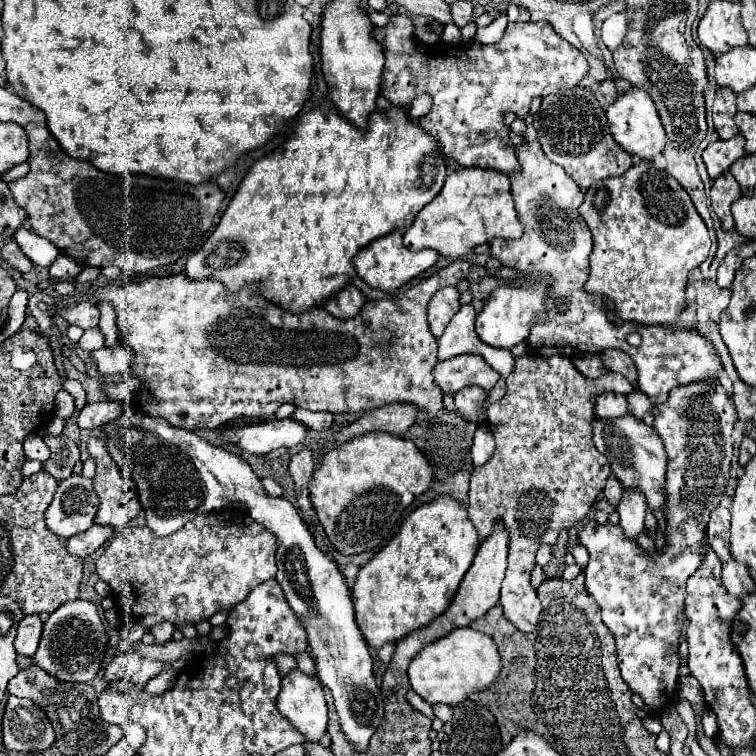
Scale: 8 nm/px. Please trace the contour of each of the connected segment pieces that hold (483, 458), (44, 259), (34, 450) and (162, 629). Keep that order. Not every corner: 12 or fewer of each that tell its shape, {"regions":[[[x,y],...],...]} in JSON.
{"regions":[[[487,425],[475,431],[471,457],[479,467],[491,459],[495,439]],[[29,229],[15,237],[33,265],[51,267],[59,255],[45,237]],[[33,433],[25,439],[25,457],[45,461],[49,447],[41,435]],[[159,623],[151,629],[157,643],[171,641],[171,623]]]}

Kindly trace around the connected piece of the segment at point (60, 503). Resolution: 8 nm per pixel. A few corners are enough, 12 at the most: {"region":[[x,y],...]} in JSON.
{"region":[[71,475],[45,511],[47,527],[73,537],[93,525],[93,479]]}

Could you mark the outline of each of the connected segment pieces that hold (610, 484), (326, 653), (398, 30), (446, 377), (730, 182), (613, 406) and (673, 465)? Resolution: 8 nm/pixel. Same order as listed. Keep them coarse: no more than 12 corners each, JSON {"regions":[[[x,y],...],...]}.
{"regions":[[[609,475],[603,495],[613,507],[617,507],[623,485]],[[131,409],[107,451],[171,535],[243,501],[355,749],[383,719],[345,577],[241,457]],[[549,23],[495,45],[373,29],[381,93],[463,167],[519,171],[503,121],[573,89],[579,49]],[[479,355],[439,361],[433,377],[443,393],[467,385],[489,391],[499,381]],[[729,171],[713,181],[711,207],[723,231],[733,229],[729,207],[741,197]],[[601,391],[595,413],[603,419],[627,415],[627,399]],[[723,385],[651,409],[667,543],[589,521],[587,593],[623,681],[677,699],[677,615],[725,495],[737,411]]]}

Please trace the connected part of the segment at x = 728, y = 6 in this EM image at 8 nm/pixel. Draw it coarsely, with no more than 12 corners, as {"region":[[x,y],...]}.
{"region":[[713,1],[699,41],[713,53],[747,45],[737,1]]}

